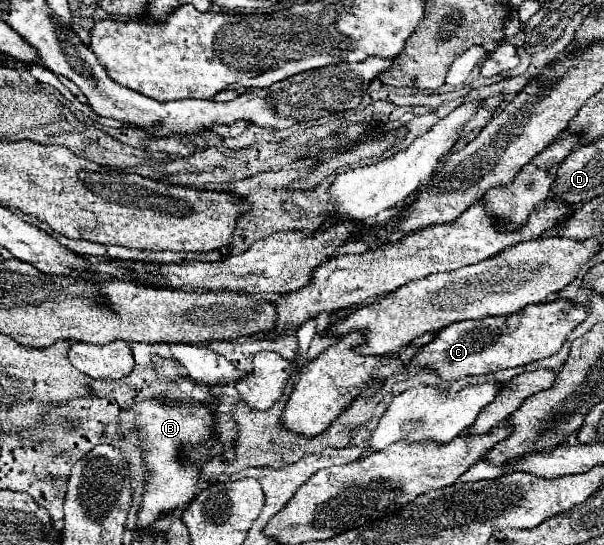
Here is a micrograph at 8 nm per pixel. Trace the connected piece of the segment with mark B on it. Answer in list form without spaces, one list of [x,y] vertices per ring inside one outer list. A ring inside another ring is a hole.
[[[142,401],[130,411],[120,415],[120,435],[128,435],[132,429],[138,431],[138,445],[146,451],[144,465],[148,471],[144,495],[142,495],[142,509],[138,513],[138,525],[150,527],[154,519],[162,513],[162,507],[178,507],[190,503],[196,495],[196,481],[200,471],[196,467],[184,467],[178,461],[178,449],[184,445],[198,445],[198,443],[212,443],[212,453],[220,453],[222,445],[210,439],[210,409],[208,407],[194,407],[194,405],[166,405],[160,401]]]

